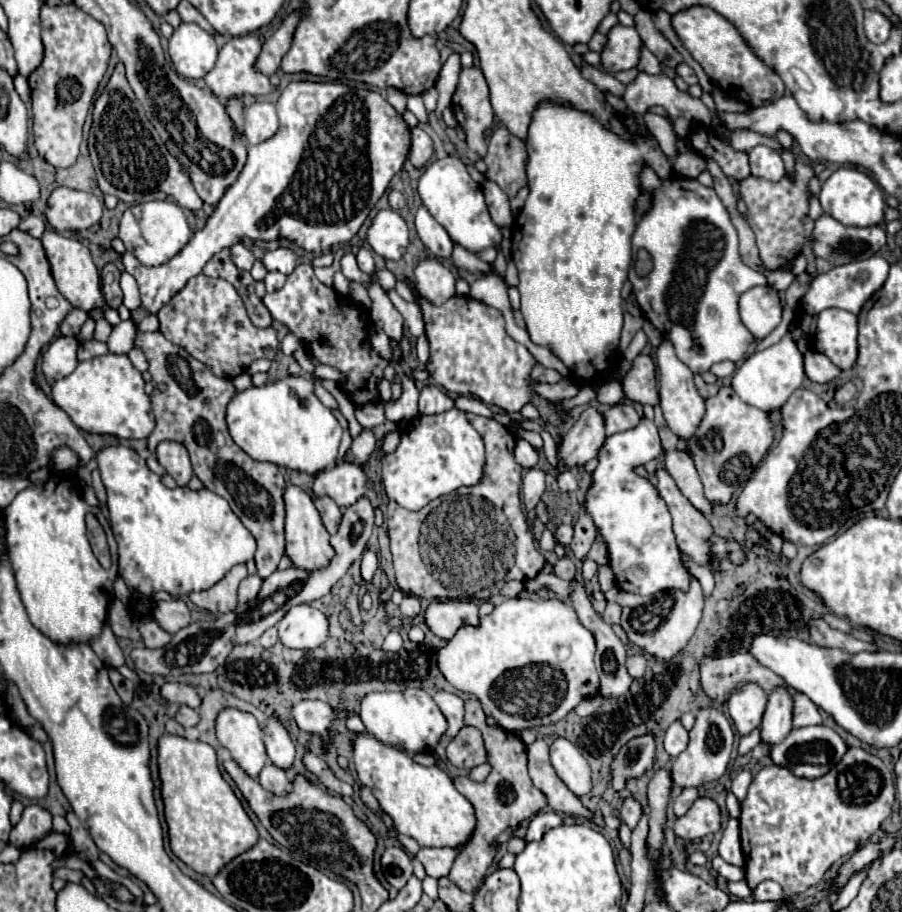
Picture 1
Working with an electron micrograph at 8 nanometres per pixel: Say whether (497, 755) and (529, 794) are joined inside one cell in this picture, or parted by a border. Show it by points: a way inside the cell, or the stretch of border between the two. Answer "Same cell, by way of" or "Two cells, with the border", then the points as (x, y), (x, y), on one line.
Same cell, by way of (513, 777)

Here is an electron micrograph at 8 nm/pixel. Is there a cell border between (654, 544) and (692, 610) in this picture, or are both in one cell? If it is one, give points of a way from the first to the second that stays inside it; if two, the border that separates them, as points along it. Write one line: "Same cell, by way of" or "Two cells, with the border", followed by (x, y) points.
Two cells, with the border (632, 594), (651, 597), (651, 595), (654, 595), (655, 593), (658, 593), (662, 590), (687, 589), (687, 585), (689, 585), (691, 577)

